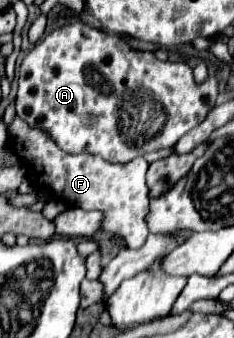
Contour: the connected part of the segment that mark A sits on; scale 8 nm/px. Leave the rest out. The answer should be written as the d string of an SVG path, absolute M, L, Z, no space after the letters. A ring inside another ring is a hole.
M68 22L68 24L52 30L48 36L44 36L24 58L24 62L20 66L20 86L18 86L18 94L16 94L16 114L20 118L24 118L30 126L38 126L44 132L48 132L48 136L68 154L88 152L88 154L100 154L104 160L110 160L110 162L130 162L136 156L144 156L148 152L162 150L162 148L172 148L184 134L188 134L194 126L198 126L198 122L202 122L202 118L206 118L206 114L216 106L216 98L218 98L216 72L210 72L202 84L196 84L192 68L186 62L180 62L180 60L178 62L170 62L170 60L162 62L152 52L136 50L126 40L122 40L118 36L110 36L102 30L86 26L84 22Z

